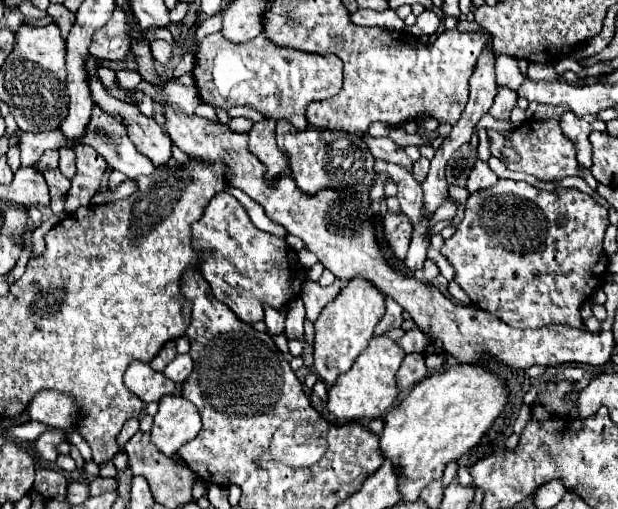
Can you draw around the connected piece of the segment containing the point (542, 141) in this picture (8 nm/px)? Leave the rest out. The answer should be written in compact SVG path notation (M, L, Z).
M551 118L551 120L533 120L533 122L525 122L523 126L515 128L511 132L511 136L503 136L495 130L487 130L489 134L489 148L491 148L491 154L495 158L499 158L509 170L515 170L515 172L525 172L525 174L531 174L539 180L561 180L565 176L578 176L581 177L592 189L597 188L597 181L593 178L590 169L583 170L579 167L577 158L577 148L575 144L563 134L561 126L559 126L559 120L557 118Z

